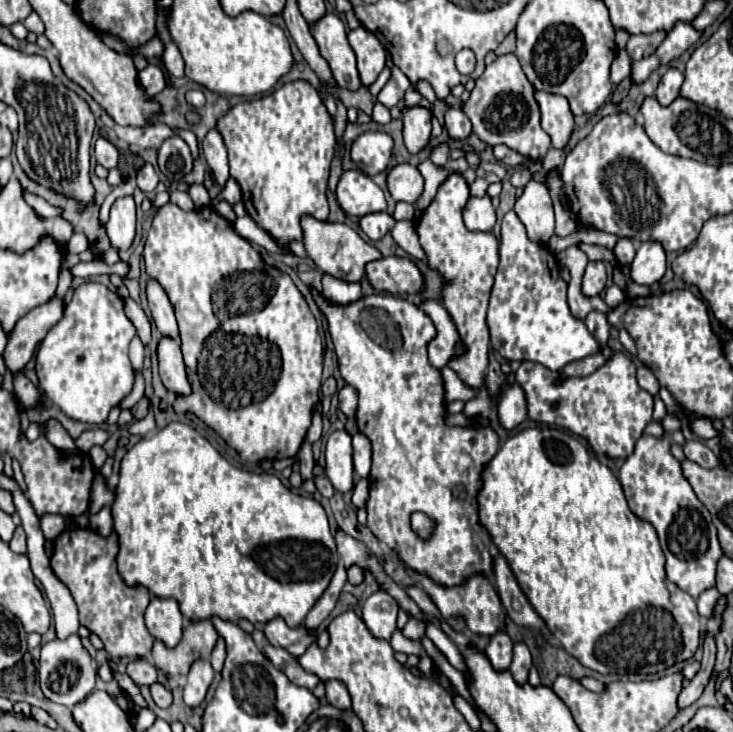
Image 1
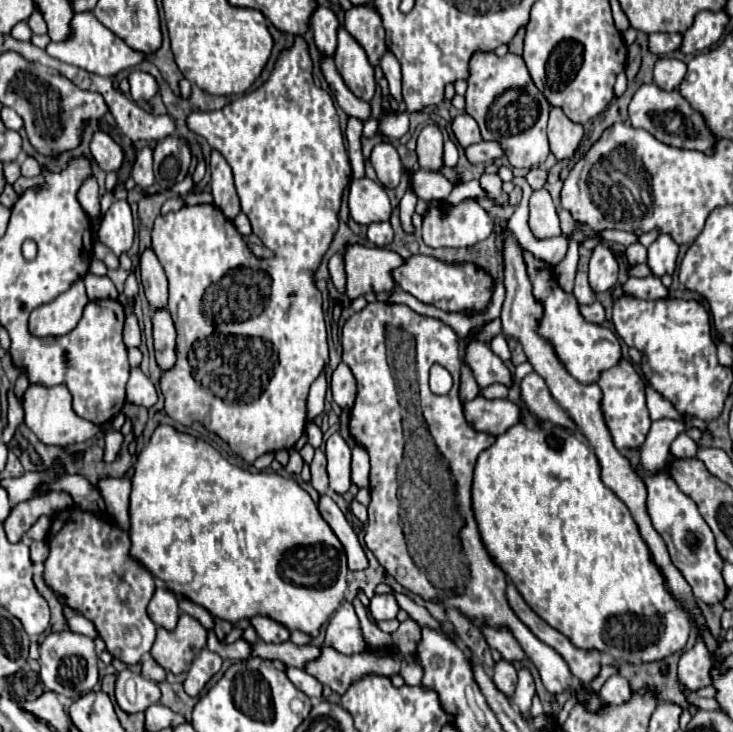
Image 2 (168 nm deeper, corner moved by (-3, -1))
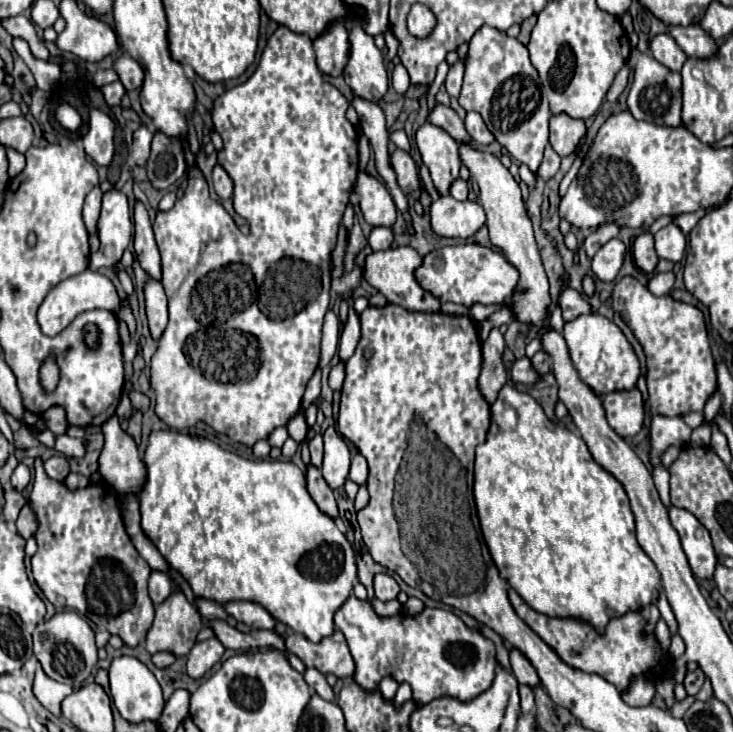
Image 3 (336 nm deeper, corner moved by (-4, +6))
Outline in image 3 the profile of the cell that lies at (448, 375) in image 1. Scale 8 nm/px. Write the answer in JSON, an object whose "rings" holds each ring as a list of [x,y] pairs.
{"rings":[[[506,383],[499,392],[497,400],[490,406],[491,424],[486,443],[476,447],[476,469],[474,469],[474,501],[480,517],[480,527],[484,541],[490,549],[490,555],[500,571],[500,575],[518,591],[518,595],[538,613],[552,615],[552,617],[570,617],[570,619],[584,619],[586,623],[592,623],[596,631],[604,633],[604,627],[610,619],[622,617],[628,611],[642,611],[658,601],[658,595],[662,591],[660,585],[660,573],[654,567],[654,563],[648,559],[648,555],[640,549],[636,541],[636,529],[634,529],[634,515],[630,511],[630,503],[626,497],[624,487],[608,473],[604,471],[590,455],[586,443],[582,437],[572,433],[570,429],[560,426],[544,415],[542,407],[530,397],[528,393],[516,391],[510,383]]]}

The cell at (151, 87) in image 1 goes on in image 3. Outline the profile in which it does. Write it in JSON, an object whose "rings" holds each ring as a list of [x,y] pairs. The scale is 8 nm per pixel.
{"rings":[[[120,55],[116,59],[114,67],[116,67],[116,73],[120,75],[120,81],[122,81],[126,91],[134,91],[134,89],[142,87],[144,71],[142,71],[142,67],[130,55]]]}

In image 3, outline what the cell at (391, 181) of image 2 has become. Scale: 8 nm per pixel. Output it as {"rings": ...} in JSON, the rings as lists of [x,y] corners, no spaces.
{"rings":[[[396,149],[390,155],[390,163],[392,163],[392,169],[396,173],[396,181],[398,181],[400,189],[404,193],[416,191],[418,189],[418,175],[416,175],[416,167],[414,167],[412,157],[406,151]]]}

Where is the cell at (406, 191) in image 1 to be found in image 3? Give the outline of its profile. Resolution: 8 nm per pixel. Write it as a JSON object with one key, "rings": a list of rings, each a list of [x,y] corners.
{"rings":[[[458,177],[458,179],[454,179],[454,181],[452,181],[450,195],[452,195],[454,199],[460,199],[460,201],[468,197],[468,185],[466,185],[466,181],[464,181],[462,177]]]}

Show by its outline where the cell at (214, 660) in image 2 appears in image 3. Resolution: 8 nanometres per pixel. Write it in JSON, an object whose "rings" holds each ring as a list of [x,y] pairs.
{"rings":[[[214,637],[200,641],[188,653],[188,675],[192,679],[200,679],[206,671],[210,671],[222,657],[224,645]]]}

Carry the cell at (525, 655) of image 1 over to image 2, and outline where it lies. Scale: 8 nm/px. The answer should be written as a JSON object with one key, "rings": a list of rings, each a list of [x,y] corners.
{"rings":[[[521,668],[519,672],[519,682],[517,682],[517,690],[515,690],[515,704],[519,706],[521,714],[527,716],[529,714],[529,708],[531,708],[531,700],[535,696],[535,684],[533,684],[533,678],[529,674],[527,668]]]}

